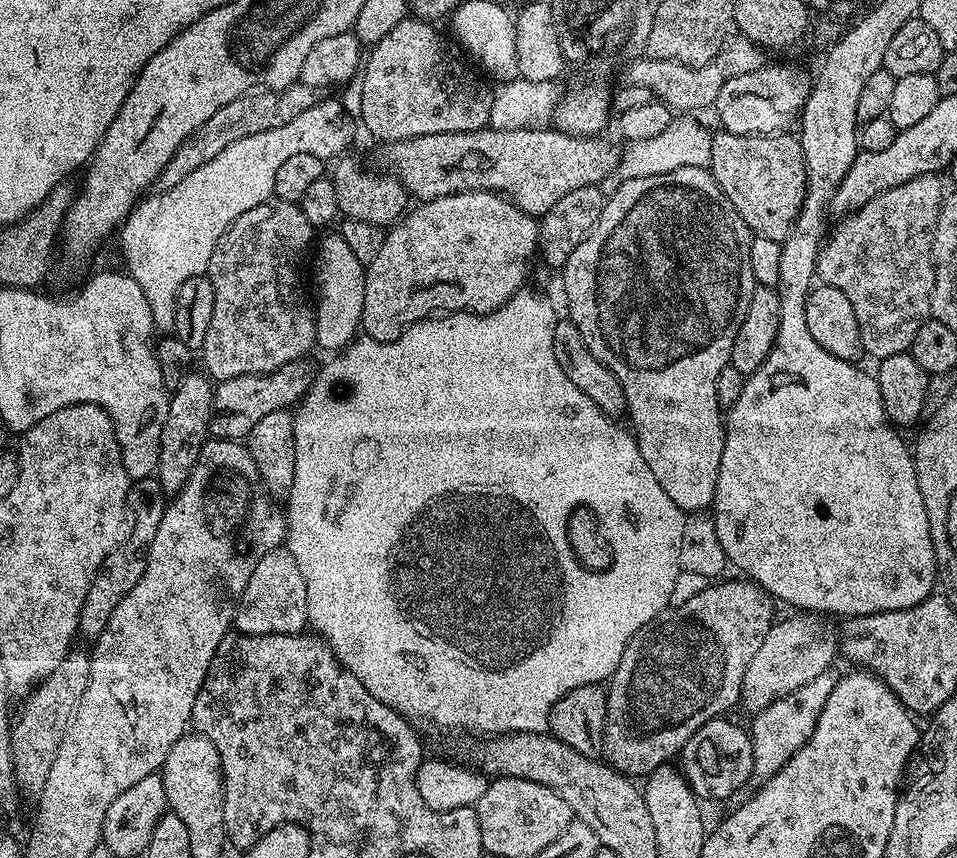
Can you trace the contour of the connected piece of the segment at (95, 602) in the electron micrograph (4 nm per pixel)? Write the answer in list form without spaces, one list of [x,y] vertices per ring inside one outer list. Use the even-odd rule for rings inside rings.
[[[155,475],[141,480],[133,480],[128,485],[128,511],[132,521],[132,533],[128,541],[121,544],[106,557],[100,567],[100,573],[94,578],[90,590],[86,594],[86,602],[82,602],[82,610],[78,618],[78,632],[88,642],[95,641],[97,636],[106,630],[106,622],[110,622],[110,614],[118,610],[118,602],[134,590],[138,578],[142,578],[142,570],[146,570],[148,548],[154,542],[154,534],[158,534],[158,522],[162,522],[162,514],[166,507],[166,497],[159,480]]]

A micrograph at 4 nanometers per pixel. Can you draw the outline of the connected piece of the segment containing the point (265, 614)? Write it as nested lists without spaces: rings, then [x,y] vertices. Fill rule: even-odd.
[[[286,546],[270,550],[270,554],[262,554],[262,559],[258,561],[258,566],[254,566],[254,574],[250,574],[250,582],[246,582],[246,590],[242,590],[242,598],[236,607],[235,631],[246,636],[295,636],[308,627],[306,581],[302,578],[302,570],[298,570],[294,554],[290,554]]]

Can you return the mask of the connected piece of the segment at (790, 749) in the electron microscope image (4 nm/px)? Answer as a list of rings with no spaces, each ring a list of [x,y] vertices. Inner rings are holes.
[[[829,670],[818,674],[814,682],[806,682],[806,686],[786,694],[780,700],[775,700],[773,704],[766,706],[761,712],[751,717],[750,735],[754,762],[752,763],[752,776],[747,782],[749,789],[759,788],[765,780],[774,776],[778,770],[782,770],[782,766],[790,762],[793,754],[808,742],[810,734],[814,734],[814,726],[822,714],[822,708],[826,706],[826,700],[830,698],[830,692],[836,686],[838,676],[834,673],[835,671]]]

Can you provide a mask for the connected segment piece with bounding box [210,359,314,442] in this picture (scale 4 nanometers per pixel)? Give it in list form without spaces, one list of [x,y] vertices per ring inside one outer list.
[[[307,359],[297,360],[294,364],[287,364],[261,376],[243,376],[219,381],[212,394],[211,435],[217,440],[243,441],[250,434],[250,430],[258,426],[261,418],[266,418],[266,414],[299,405],[312,385],[314,368],[308,363]]]

